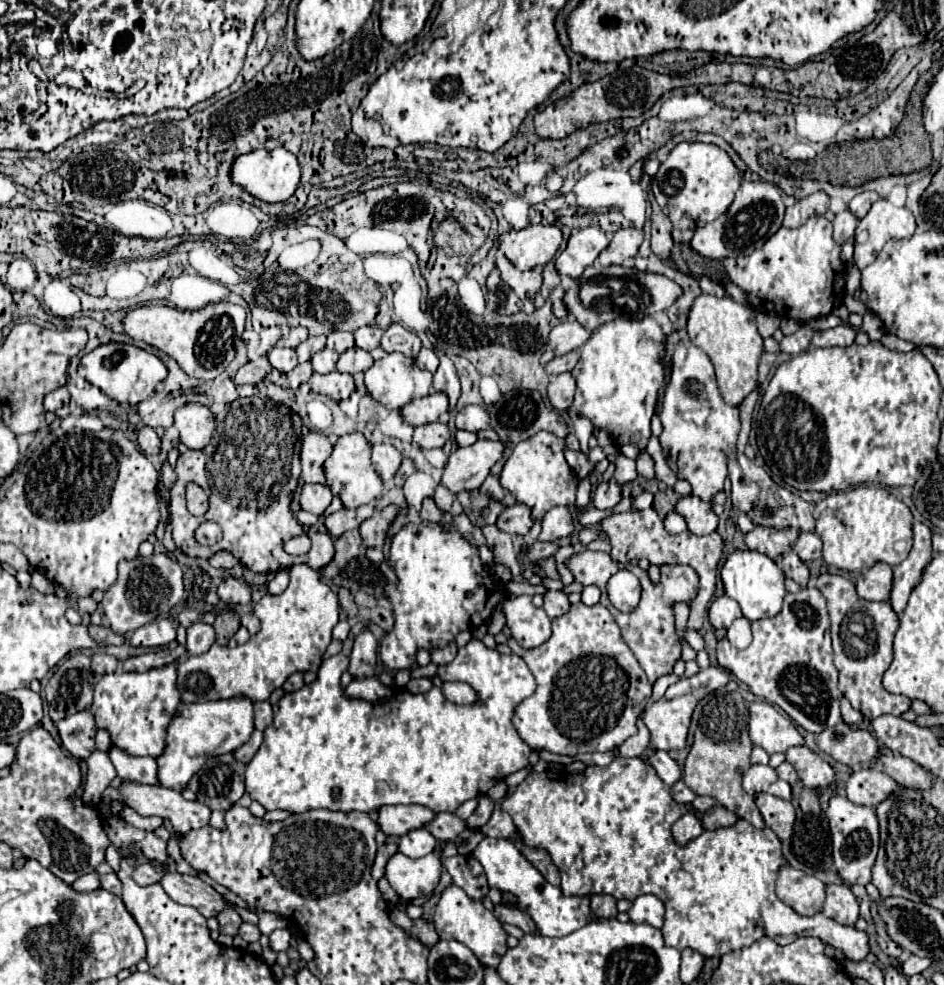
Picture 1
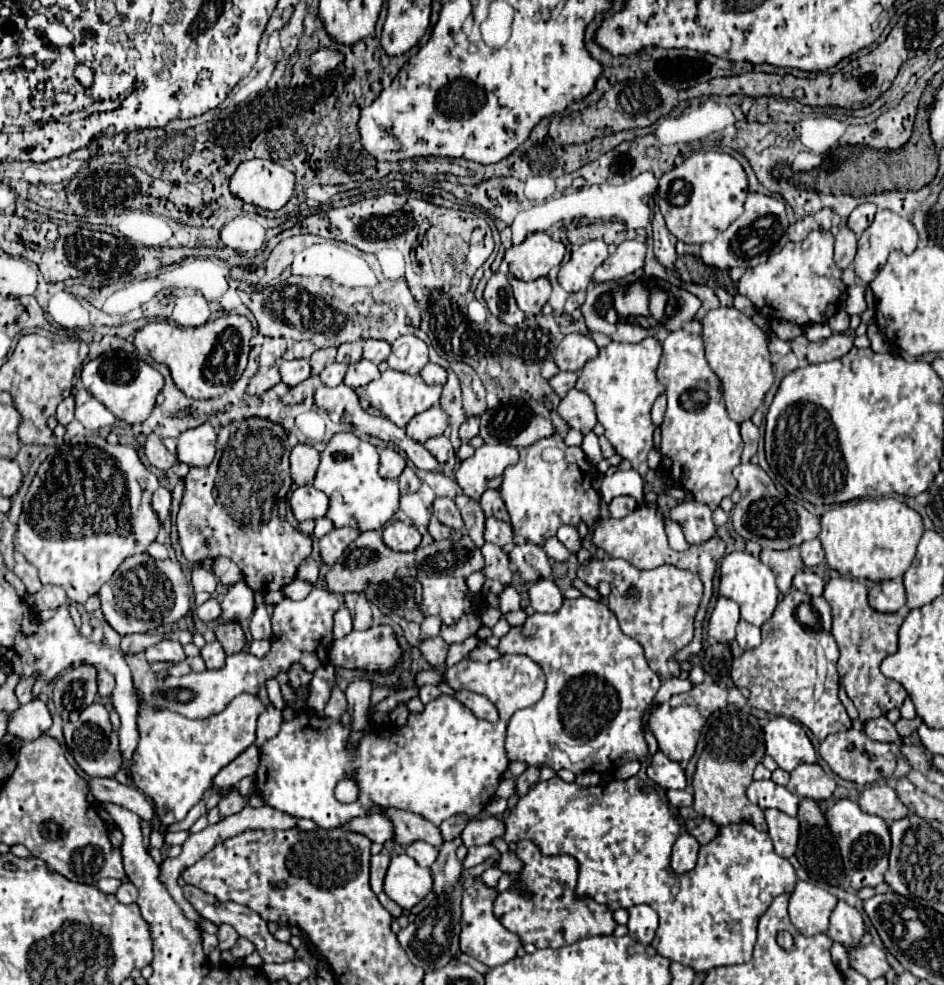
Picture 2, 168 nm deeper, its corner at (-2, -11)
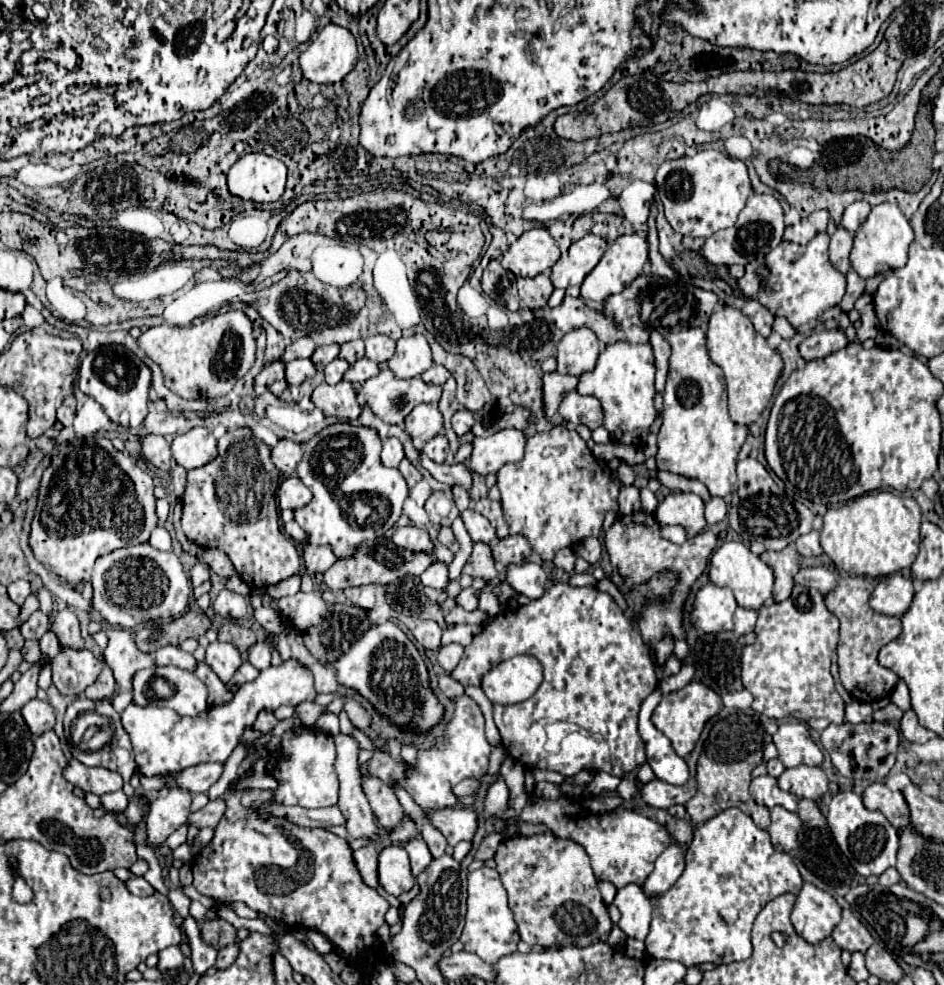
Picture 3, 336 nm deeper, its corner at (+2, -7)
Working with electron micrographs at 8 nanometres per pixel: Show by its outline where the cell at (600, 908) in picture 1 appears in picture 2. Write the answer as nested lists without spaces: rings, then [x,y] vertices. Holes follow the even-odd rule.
[[[517,841],[517,855],[525,863],[523,879],[517,889],[507,889],[495,899],[493,913],[501,921],[501,925],[519,935],[523,943],[533,943],[535,947],[551,947],[559,949],[565,945],[573,945],[579,939],[595,937],[595,935],[611,935],[617,927],[613,913],[591,899],[575,899],[575,893],[567,893],[563,897],[563,885],[577,883],[577,861],[569,855],[543,857],[539,849],[531,841]],[[523,891],[529,891],[533,897],[521,897]]]

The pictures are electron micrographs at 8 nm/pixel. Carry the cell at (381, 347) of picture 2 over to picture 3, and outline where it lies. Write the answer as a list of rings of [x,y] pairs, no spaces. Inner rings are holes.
[[[371,335],[365,339],[365,347],[367,347],[367,357],[375,363],[383,363],[389,361],[395,353],[395,341],[389,339],[387,335]]]

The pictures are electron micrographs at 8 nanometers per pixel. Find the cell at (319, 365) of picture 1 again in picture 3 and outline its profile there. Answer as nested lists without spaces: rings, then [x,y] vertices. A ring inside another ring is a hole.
[[[335,359],[325,367],[325,381],[329,385],[335,385],[343,379],[343,373],[349,369],[349,363],[345,359]]]

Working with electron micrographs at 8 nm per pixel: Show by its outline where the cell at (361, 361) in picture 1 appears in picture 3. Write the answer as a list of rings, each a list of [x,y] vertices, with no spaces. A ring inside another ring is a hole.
[[[363,357],[363,359],[359,359],[357,363],[353,363],[353,365],[347,369],[345,379],[351,381],[351,383],[355,383],[355,381],[365,383],[367,379],[371,379],[371,377],[375,377],[375,375],[379,375],[377,363],[371,361],[371,359],[367,359],[367,357]]]

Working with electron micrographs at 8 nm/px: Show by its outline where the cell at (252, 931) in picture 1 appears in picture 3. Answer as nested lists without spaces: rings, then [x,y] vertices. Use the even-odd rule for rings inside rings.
[[[233,943],[233,945],[227,945],[219,951],[217,955],[217,961],[215,961],[215,969],[227,969],[235,963],[235,957],[239,955],[239,945]]]

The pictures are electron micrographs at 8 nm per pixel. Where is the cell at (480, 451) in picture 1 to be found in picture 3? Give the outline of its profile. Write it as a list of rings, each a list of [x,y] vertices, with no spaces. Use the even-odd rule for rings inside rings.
[[[503,429],[491,437],[475,437],[469,469],[479,475],[497,473],[505,463],[523,459],[525,435],[519,429]]]

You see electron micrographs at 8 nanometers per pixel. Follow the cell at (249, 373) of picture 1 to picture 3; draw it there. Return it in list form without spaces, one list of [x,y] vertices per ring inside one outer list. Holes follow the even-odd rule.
[[[273,361],[273,363],[267,363],[263,367],[263,371],[255,377],[255,385],[269,387],[271,383],[281,381],[281,379],[285,379],[285,363],[283,361]]]

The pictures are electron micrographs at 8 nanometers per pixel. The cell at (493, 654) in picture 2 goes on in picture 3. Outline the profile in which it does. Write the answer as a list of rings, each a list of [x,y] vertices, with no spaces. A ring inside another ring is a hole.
[[[451,643],[451,645],[445,645],[445,647],[439,649],[439,653],[437,653],[437,663],[439,663],[447,673],[451,673],[451,671],[455,669],[455,665],[461,661],[461,657],[463,657],[463,645]]]

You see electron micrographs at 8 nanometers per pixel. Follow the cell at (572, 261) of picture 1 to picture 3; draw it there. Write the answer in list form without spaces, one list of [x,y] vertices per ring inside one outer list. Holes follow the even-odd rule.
[[[585,235],[579,241],[575,241],[569,247],[567,257],[561,257],[553,265],[553,275],[551,281],[557,289],[567,289],[567,287],[579,287],[587,273],[599,263],[599,259],[605,253],[605,239],[597,235]]]

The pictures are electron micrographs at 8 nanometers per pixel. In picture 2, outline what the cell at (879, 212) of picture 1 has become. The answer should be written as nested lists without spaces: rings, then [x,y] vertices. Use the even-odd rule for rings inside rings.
[[[877,211],[873,223],[865,229],[865,233],[861,235],[859,243],[857,243],[857,255],[853,261],[853,269],[857,273],[857,277],[869,285],[875,279],[875,273],[885,265],[887,255],[891,251],[901,251],[901,253],[913,253],[917,247],[917,231],[913,227],[913,223],[893,211]]]

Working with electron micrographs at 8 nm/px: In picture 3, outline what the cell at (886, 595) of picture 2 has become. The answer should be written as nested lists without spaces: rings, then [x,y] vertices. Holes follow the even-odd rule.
[[[893,573],[877,583],[869,605],[875,613],[901,617],[911,607],[913,595],[915,595],[913,581],[901,573]]]

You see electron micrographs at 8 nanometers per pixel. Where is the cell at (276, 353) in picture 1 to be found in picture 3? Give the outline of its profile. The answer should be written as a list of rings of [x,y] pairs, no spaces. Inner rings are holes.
[[[295,359],[287,363],[287,383],[289,385],[301,385],[305,379],[315,375],[315,365],[311,359]]]

